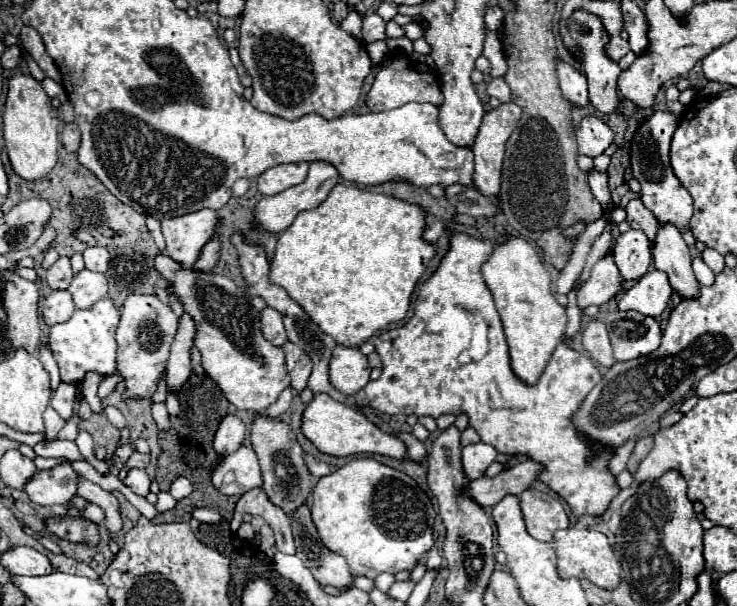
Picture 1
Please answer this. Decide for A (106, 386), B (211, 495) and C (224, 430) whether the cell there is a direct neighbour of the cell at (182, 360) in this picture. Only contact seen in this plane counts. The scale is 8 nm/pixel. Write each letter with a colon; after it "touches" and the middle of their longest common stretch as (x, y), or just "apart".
A: apart
B: touches (185, 382)
C: apart

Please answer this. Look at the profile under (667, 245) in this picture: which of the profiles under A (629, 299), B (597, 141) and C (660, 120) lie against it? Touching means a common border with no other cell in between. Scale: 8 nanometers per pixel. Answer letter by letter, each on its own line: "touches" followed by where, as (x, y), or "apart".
A: touches (666, 276)
B: apart
C: touches (674, 226)

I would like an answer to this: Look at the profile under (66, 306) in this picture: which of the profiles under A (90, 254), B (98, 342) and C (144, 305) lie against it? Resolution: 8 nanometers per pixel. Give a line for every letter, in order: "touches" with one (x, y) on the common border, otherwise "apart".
A: apart
B: touches (65, 320)
C: apart

